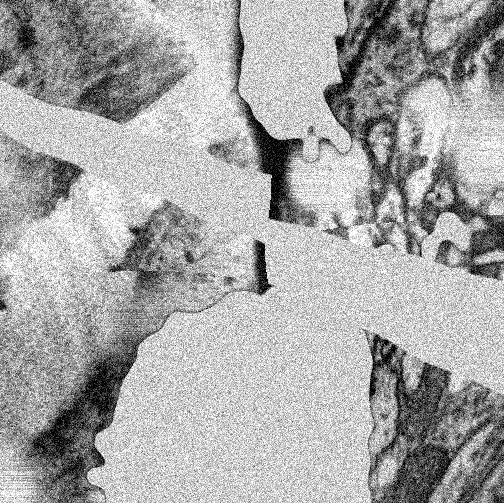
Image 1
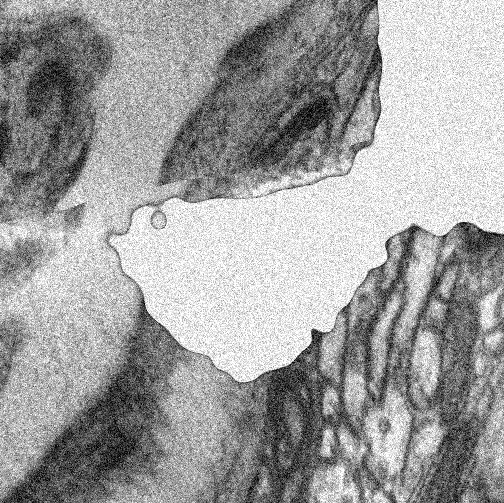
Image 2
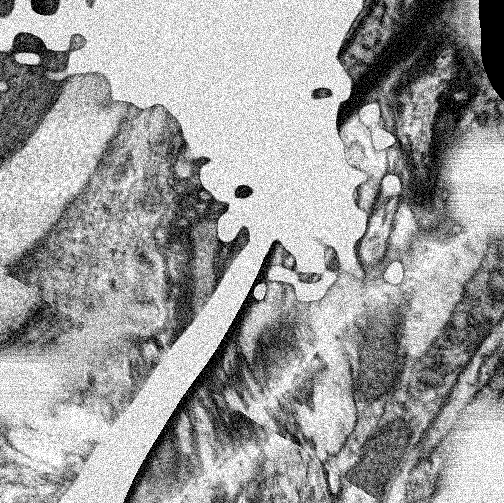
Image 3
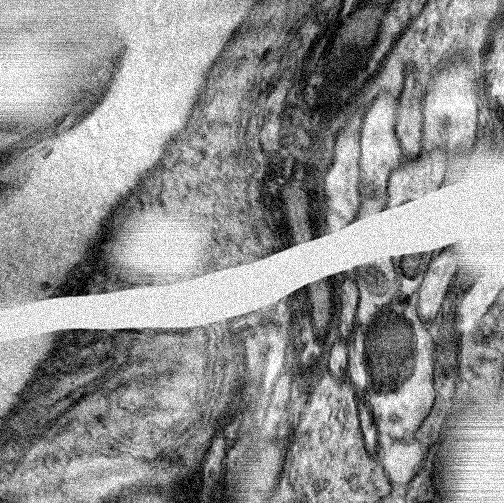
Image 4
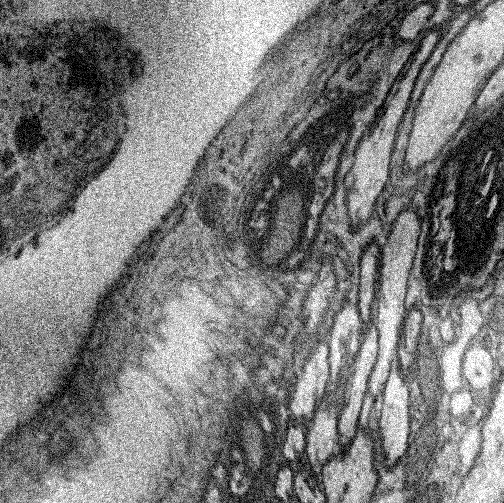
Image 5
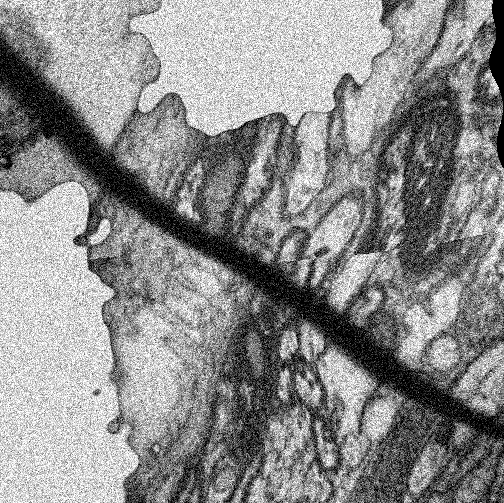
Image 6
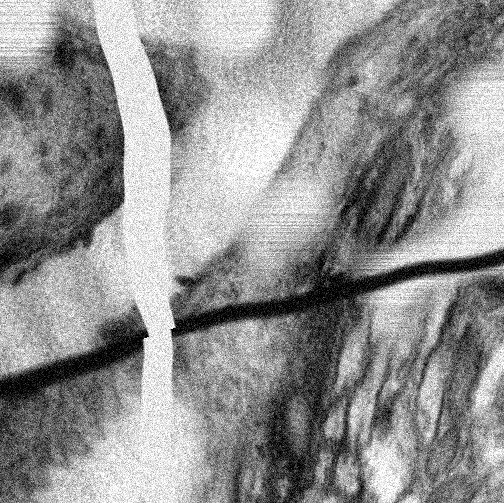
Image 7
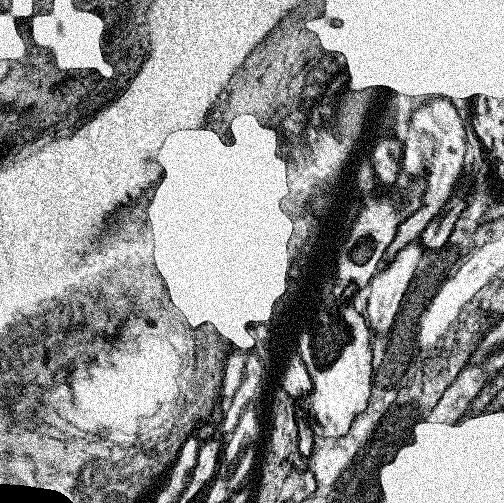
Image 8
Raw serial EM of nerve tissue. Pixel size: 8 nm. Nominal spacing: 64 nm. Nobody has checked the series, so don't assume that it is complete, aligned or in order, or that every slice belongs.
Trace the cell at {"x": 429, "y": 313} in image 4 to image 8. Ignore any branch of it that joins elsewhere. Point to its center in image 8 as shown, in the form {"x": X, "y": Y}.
{"x": 390, "y": 287}

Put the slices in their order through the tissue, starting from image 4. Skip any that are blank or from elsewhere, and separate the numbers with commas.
4, 3, 8, 1, 7, 6, 5, 2

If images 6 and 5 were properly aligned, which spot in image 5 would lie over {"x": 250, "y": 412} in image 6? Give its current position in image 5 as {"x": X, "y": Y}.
{"x": 244, "y": 492}

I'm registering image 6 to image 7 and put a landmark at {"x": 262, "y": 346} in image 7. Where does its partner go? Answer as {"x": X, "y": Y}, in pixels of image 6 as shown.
{"x": 222, "y": 284}

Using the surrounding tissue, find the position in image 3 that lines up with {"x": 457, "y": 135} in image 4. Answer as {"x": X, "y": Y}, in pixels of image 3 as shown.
{"x": 370, "y": 165}

